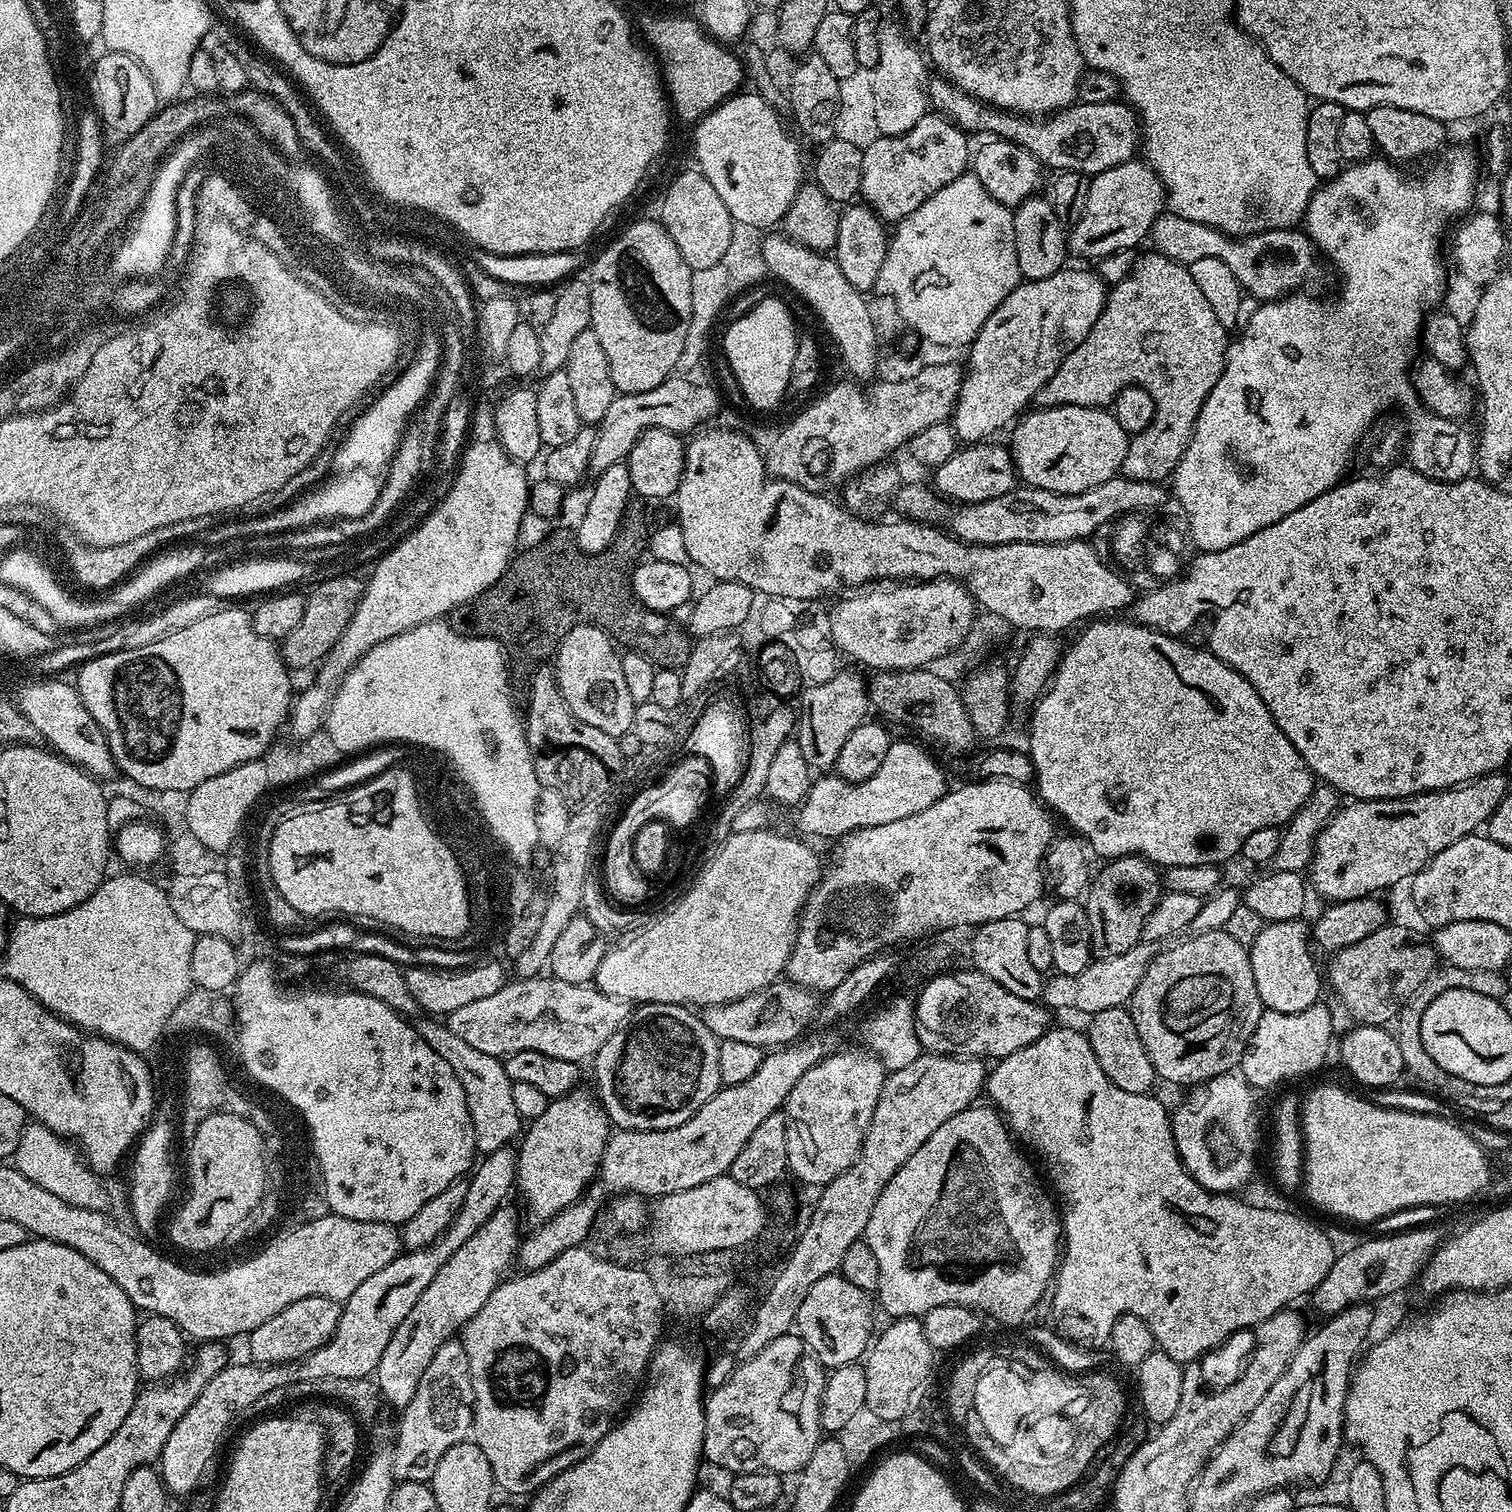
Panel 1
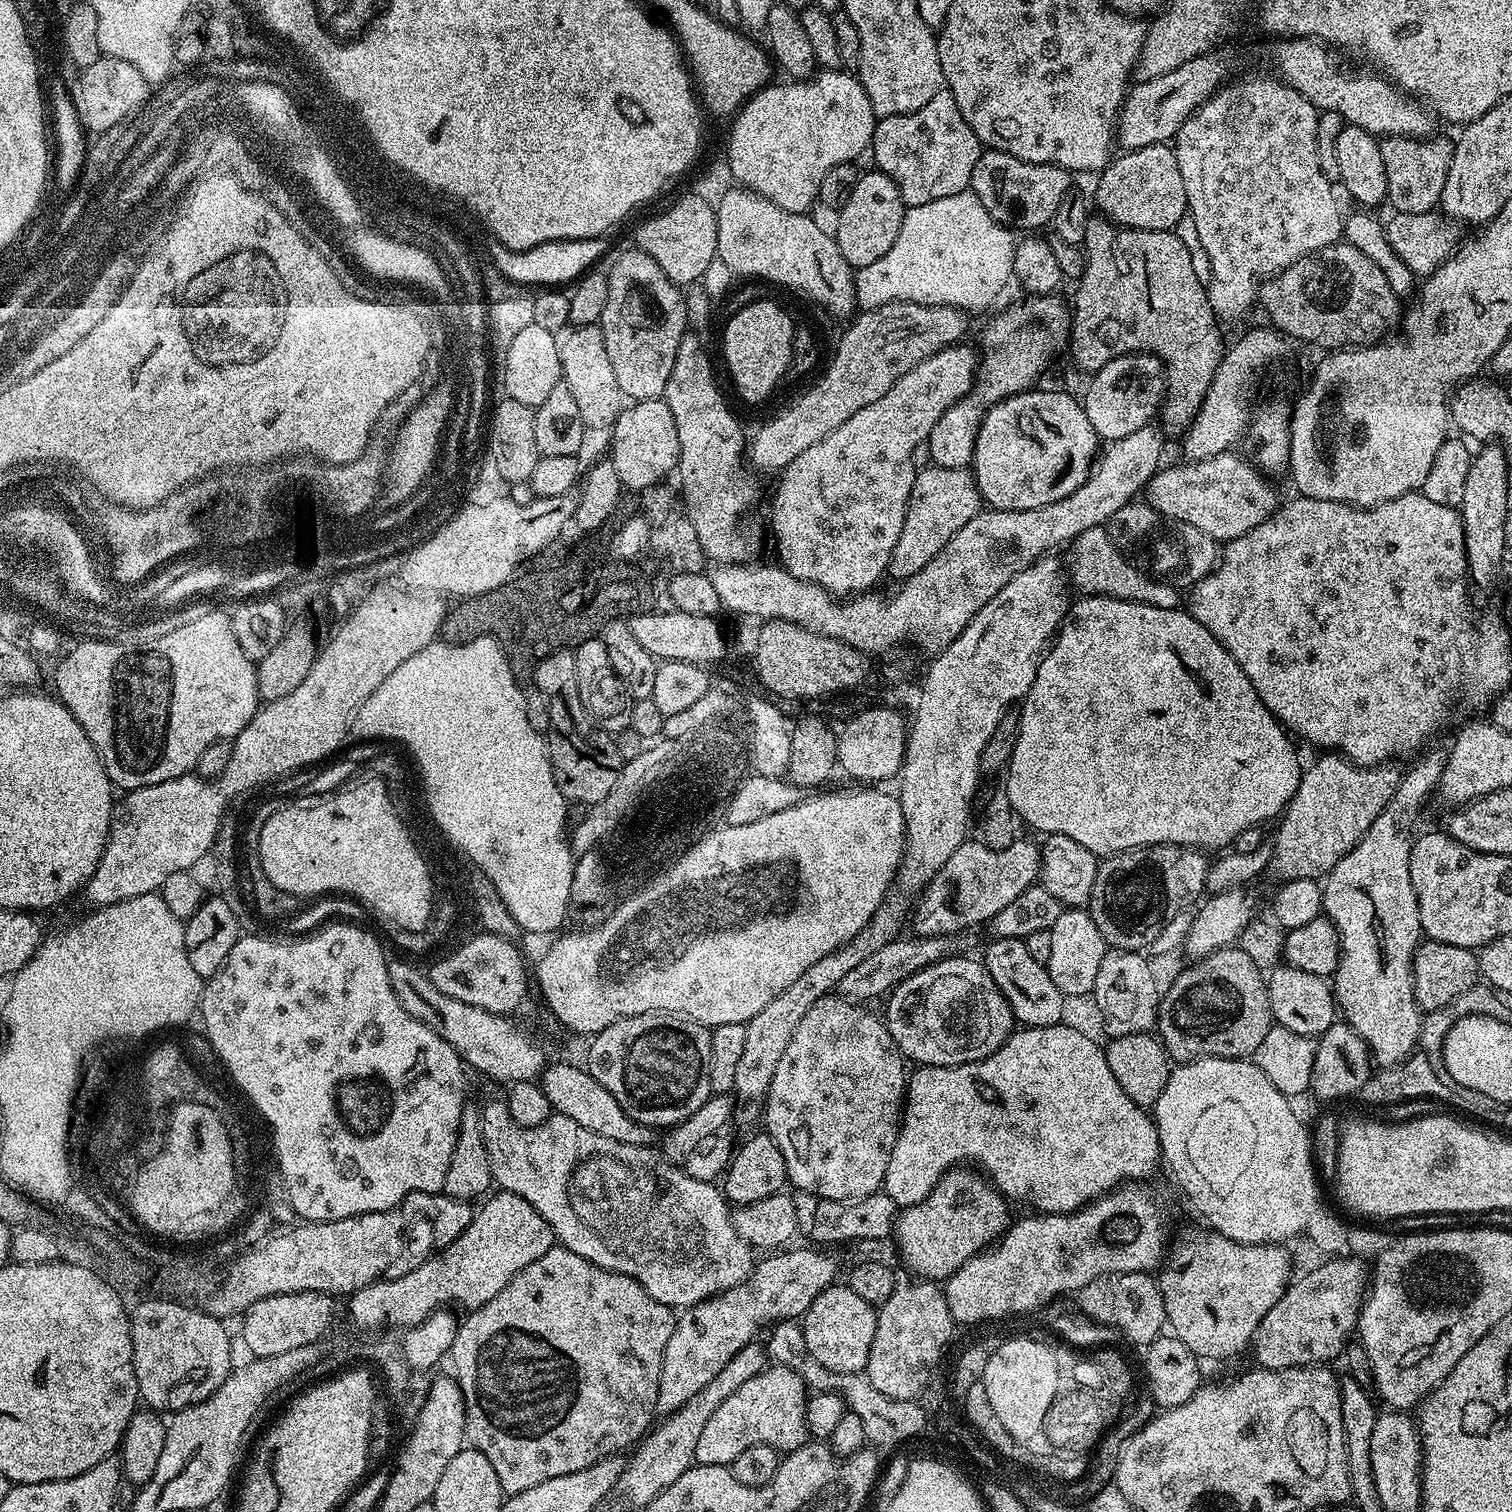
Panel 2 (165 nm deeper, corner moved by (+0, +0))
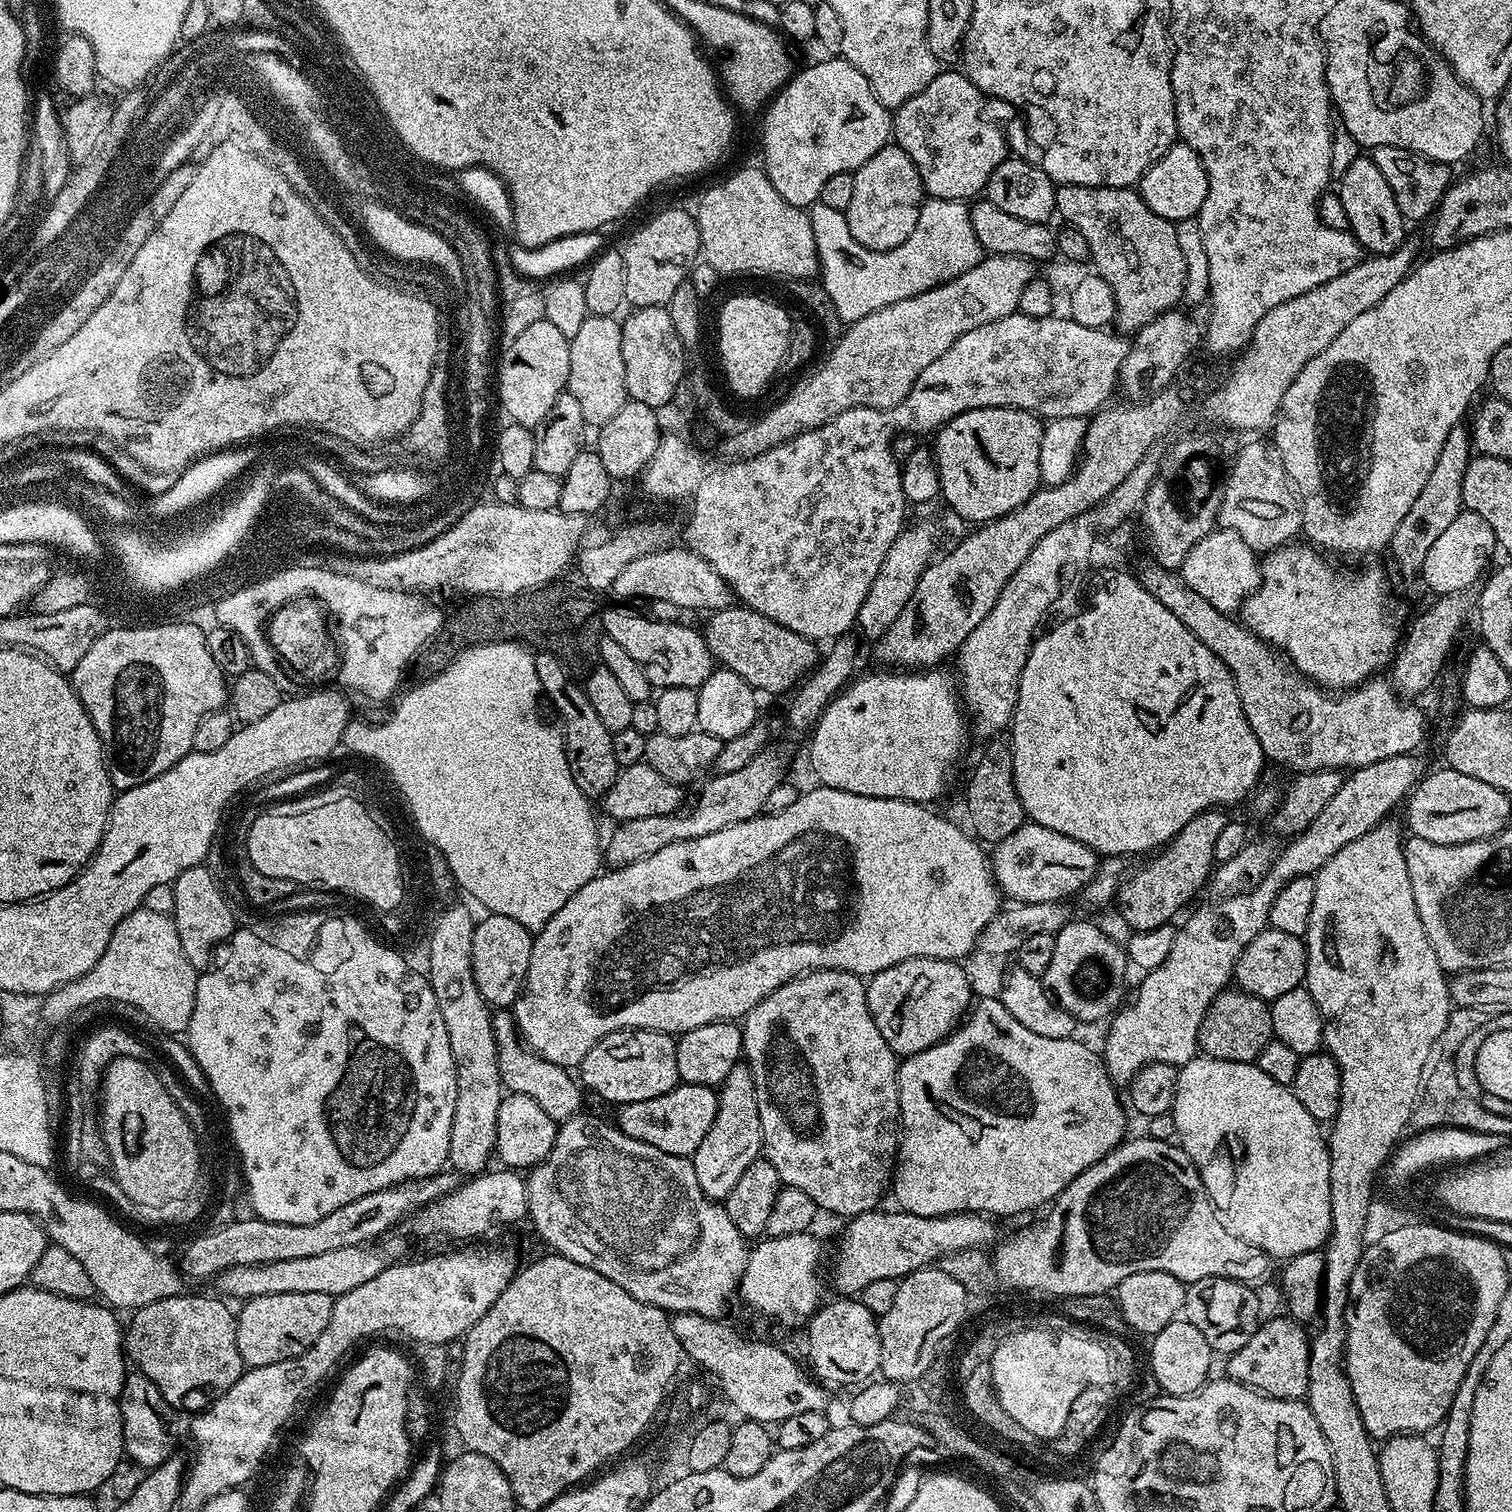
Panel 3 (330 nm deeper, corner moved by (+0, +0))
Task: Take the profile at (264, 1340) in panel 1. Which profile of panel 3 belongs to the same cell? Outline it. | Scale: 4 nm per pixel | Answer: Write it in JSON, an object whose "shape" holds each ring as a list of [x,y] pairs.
{"shape":[[[266,1294],[253,1300],[243,1301],[243,1303],[239,1305],[240,1308],[238,1308],[236,1318],[236,1337],[238,1338],[238,1354],[242,1354],[245,1365],[247,1365],[248,1368],[270,1366],[270,1362],[286,1362],[286,1358],[301,1356],[307,1348],[314,1346],[318,1334],[322,1334],[322,1330],[326,1330],[326,1322],[330,1322],[330,1314],[332,1313],[332,1301],[333,1297],[327,1296],[326,1294]]]}

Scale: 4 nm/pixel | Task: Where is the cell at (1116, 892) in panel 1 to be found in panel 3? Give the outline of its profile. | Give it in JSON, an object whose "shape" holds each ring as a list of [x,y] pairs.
{"shape":[[[1207,808],[1202,814],[1190,818],[1180,833],[1151,857],[1153,860],[1149,864],[1141,863],[1120,885],[1115,903],[1120,904],[1120,916],[1129,924],[1132,932],[1154,930],[1175,921],[1180,908],[1187,906],[1188,899],[1203,884],[1205,887],[1209,883],[1216,864],[1214,845],[1222,826],[1226,826],[1229,819],[1229,813],[1218,808]]]}

